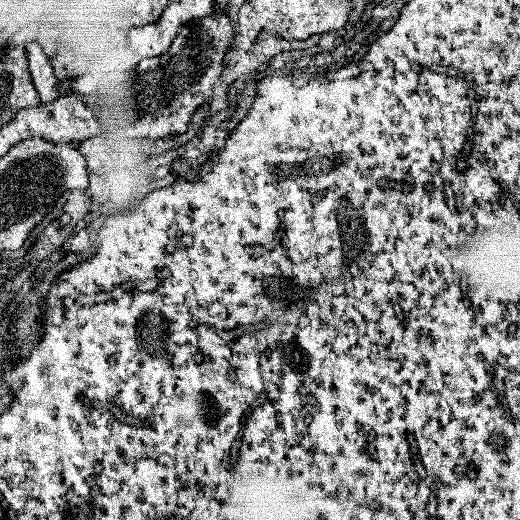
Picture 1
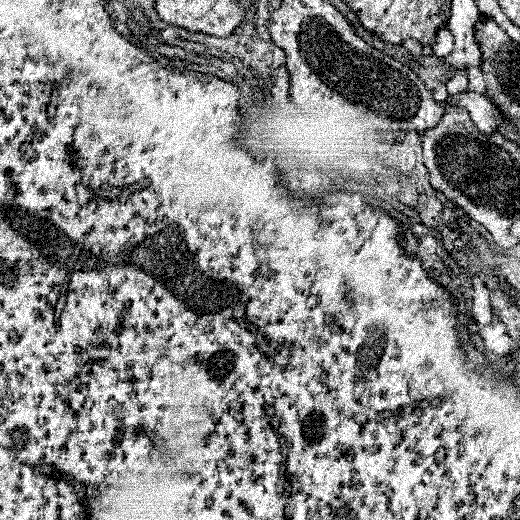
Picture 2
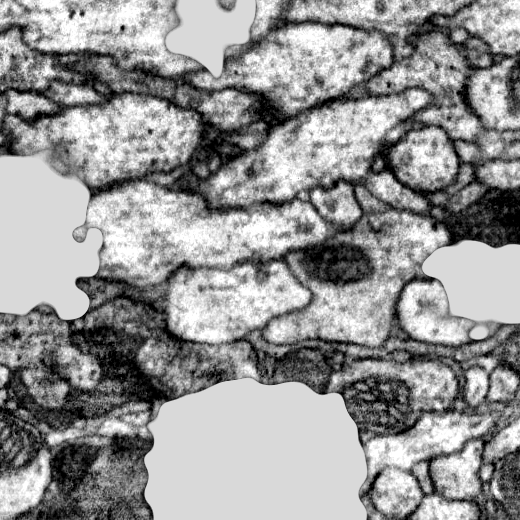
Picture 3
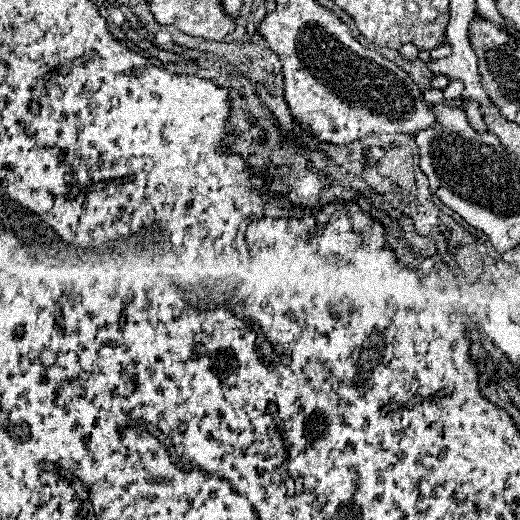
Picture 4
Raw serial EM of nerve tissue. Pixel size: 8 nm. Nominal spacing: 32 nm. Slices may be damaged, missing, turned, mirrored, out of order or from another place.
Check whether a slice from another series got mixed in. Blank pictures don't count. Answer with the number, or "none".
3

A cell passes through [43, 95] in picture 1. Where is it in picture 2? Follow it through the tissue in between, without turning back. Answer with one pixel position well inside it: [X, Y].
[459, 84]

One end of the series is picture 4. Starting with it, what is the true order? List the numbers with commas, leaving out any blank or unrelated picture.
4, 2, 1

